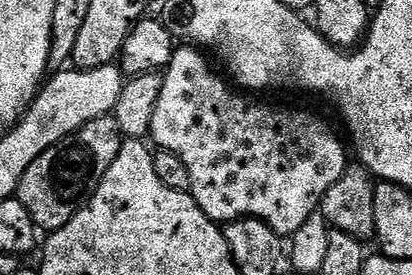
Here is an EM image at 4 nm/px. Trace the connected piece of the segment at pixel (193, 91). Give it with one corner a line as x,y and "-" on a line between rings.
181,45
174,50
169,66
161,75
163,89
159,93
159,105
155,105
155,117
151,117
149,135
157,142
156,146
160,150
175,153
175,157
179,157
179,161
183,161
183,165
187,165
187,173
191,173
189,191
199,205
199,209
203,209
203,213
207,213
207,217
214,223
224,225
236,219
258,219
267,224
277,236
292,237
296,231
303,229
303,221
307,221
320,208
321,199
327,193
327,189
331,189
331,185
335,185
335,181
339,181
339,177
343,177
347,166
345,147
333,136
332,129
323,120
316,119
315,116
308,115
305,111
292,111
289,107
272,107
269,103
260,103
257,100
260,98
250,97
248,94
234,89
228,82
225,84
213,72
212,65
204,57
206,58
198,48
192,45

